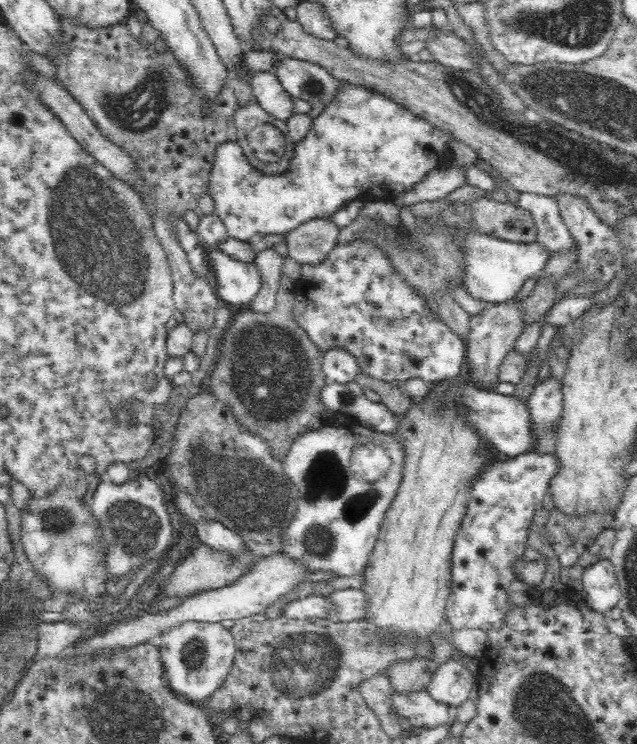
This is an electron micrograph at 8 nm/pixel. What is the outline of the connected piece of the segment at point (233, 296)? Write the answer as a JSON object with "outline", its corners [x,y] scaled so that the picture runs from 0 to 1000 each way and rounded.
{"outline":[[[345,333],[323,343],[323,349],[339,374],[339,399],[364,413],[391,413],[408,390],[408,367],[402,353],[383,355]]]}

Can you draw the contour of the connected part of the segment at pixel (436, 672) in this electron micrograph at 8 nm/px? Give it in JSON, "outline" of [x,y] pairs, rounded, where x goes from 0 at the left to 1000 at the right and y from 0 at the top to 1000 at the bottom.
{"outline":[[[703,884],[686,891],[669,915],[669,927],[683,938],[710,952],[728,945],[741,925],[750,919],[739,903],[722,890]]]}

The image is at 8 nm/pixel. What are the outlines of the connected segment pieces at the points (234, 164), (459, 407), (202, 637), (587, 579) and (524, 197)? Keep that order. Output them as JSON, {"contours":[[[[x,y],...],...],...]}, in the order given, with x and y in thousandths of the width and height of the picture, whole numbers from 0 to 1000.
{"contours":[[[[532,108],[524,129],[509,141],[484,180],[460,192],[458,210],[443,234],[414,234],[396,222],[372,188],[341,194],[327,259],[338,272],[336,286],[356,305],[361,319],[391,324],[407,313],[449,316],[484,296],[521,292],[553,267],[568,263],[625,269],[637,257],[647,258],[675,231],[714,220],[708,202],[713,176],[662,156],[590,114]]],[[[722,499],[719,505],[678,513],[670,531],[653,536],[637,556],[622,562],[620,574],[606,582],[628,599],[633,610],[630,647],[620,671],[606,688],[590,734],[571,763],[570,790],[581,800],[575,831],[593,840],[615,843],[619,848],[656,848],[662,853],[686,855],[713,780],[710,761],[719,712],[736,691],[744,651],[761,640],[774,622],[777,599],[738,565],[741,554],[732,538],[732,524],[741,516],[738,505],[739,500],[725,503]]],[[[281,835],[262,844],[261,849],[251,852],[246,866],[251,875],[251,886],[259,899],[257,906],[267,917],[267,925],[273,930],[284,931],[290,935],[290,940],[306,946],[317,946],[325,935],[333,935],[349,922],[361,901],[369,875],[369,860],[363,845],[355,845],[347,839],[330,839],[317,835]]],[[[956,750],[920,763],[914,782],[918,808],[926,817],[950,825],[967,817],[975,796],[964,759]]],[[[816,259],[812,274],[832,286],[841,308],[838,325],[854,337],[868,341],[896,328],[900,319],[882,297],[870,263],[854,259]]]]}

